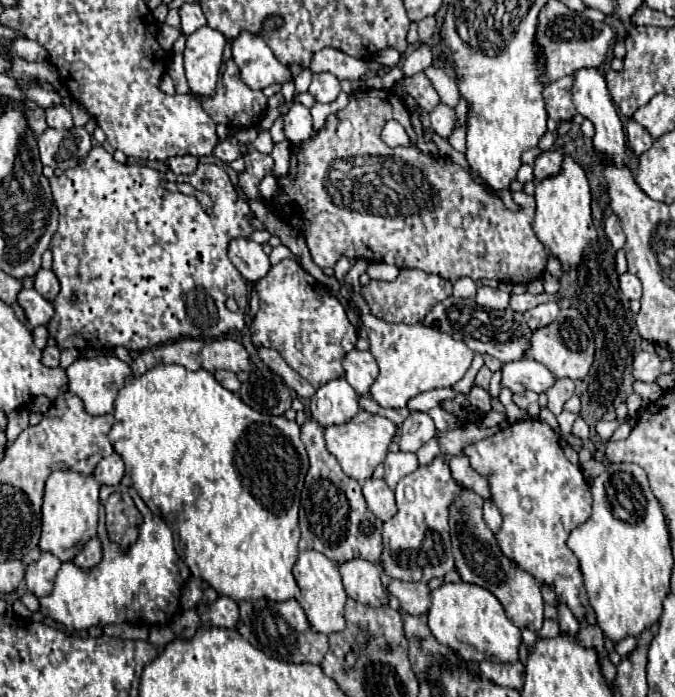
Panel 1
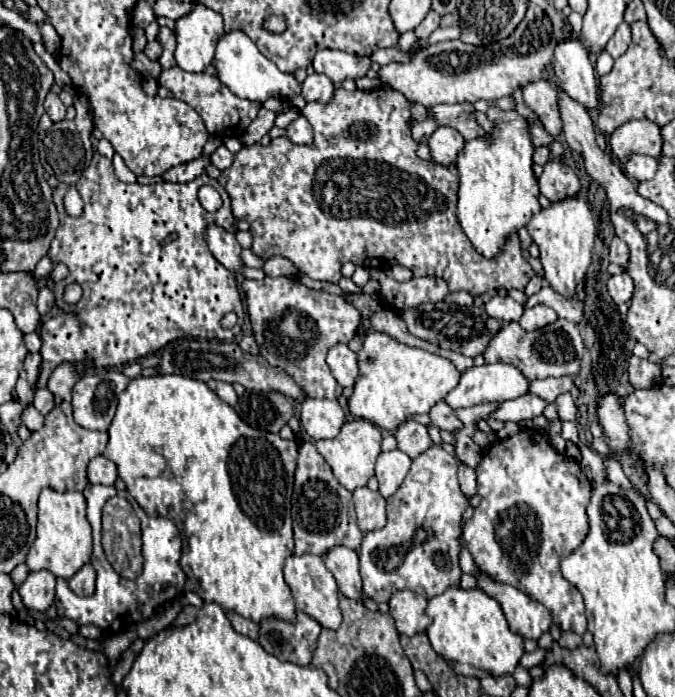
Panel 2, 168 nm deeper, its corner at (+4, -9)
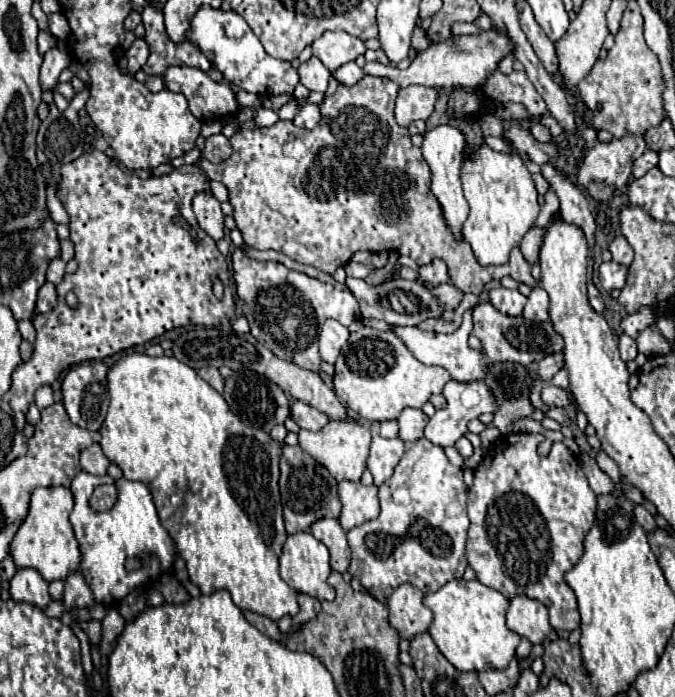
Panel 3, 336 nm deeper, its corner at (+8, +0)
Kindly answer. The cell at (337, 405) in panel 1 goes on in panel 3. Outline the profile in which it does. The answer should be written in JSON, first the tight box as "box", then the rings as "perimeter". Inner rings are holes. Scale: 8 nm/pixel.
{"box":[290,401,328,431],"perimeter":[[[302,401],[292,403],[290,417],[300,425],[300,429],[306,429],[306,431],[318,431],[328,423],[328,417],[324,413],[320,413],[318,409],[314,409]]]}

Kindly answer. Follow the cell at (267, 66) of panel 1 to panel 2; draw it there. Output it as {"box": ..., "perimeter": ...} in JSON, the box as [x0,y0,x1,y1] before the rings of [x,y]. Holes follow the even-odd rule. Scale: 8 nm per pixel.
{"box":[212,30,302,102],"perimeter":[[[240,30],[228,32],[228,34],[224,34],[224,38],[220,38],[212,64],[218,70],[220,82],[224,82],[230,88],[230,92],[236,94],[238,98],[264,102],[266,98],[272,96],[272,98],[280,98],[280,100],[290,100],[290,98],[298,96],[302,90],[292,74],[280,72],[268,58],[264,58],[260,54],[256,44]]]}

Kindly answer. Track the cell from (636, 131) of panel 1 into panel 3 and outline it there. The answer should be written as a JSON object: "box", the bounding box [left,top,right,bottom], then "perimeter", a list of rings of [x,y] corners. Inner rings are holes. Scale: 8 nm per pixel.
{"box":[632,151,658,179],"perimeter":[[[644,151],[644,153],[634,161],[632,175],[638,179],[638,177],[642,177],[644,173],[648,173],[650,169],[654,169],[656,165],[658,165],[658,153],[656,153],[656,151]]]}

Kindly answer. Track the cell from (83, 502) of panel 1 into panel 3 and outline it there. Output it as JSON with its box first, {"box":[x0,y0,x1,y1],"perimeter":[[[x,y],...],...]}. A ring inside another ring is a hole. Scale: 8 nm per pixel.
{"box":[10,487,80,581],"perimeter":[[[38,487],[32,493],[30,511],[14,539],[10,541],[10,557],[18,569],[36,569],[44,581],[66,579],[80,569],[80,549],[76,545],[72,525],[68,521],[72,511],[72,493],[66,487]]]}

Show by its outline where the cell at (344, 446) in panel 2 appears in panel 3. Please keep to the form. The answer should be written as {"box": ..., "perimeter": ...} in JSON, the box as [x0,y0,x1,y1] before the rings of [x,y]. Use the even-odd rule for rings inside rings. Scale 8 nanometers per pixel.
{"box":[298,421,370,481],"perimeter":[[[330,421],[326,427],[320,431],[300,431],[298,433],[300,447],[314,457],[320,465],[324,465],[330,475],[336,481],[360,481],[364,469],[366,469],[366,459],[368,459],[368,449],[370,449],[370,429],[362,421]]]}

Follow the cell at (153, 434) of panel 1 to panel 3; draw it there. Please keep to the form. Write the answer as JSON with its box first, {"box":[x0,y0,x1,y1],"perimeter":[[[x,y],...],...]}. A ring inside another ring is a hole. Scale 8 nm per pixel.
{"box":[100,353,298,621],"perimeter":[[[128,353],[124,357],[120,357],[108,371],[108,393],[110,393],[110,407],[108,407],[108,415],[104,419],[104,425],[100,429],[102,439],[100,439],[100,447],[104,451],[104,455],[116,463],[122,473],[124,479],[128,481],[142,481],[144,485],[148,485],[154,505],[158,509],[160,521],[164,525],[164,529],[170,533],[170,537],[176,543],[176,549],[180,551],[180,555],[186,561],[186,569],[190,573],[190,579],[194,585],[200,587],[202,593],[214,593],[218,589],[226,589],[232,593],[234,603],[242,609],[242,611],[254,611],[260,613],[264,617],[270,617],[274,621],[282,619],[282,617],[294,617],[298,613],[298,603],[296,603],[296,591],[292,587],[288,587],[280,573],[278,573],[278,557],[282,553],[282,545],[286,541],[286,529],[284,529],[284,517],[282,517],[282,503],[280,503],[280,493],[278,493],[278,475],[280,475],[280,467],[278,467],[278,459],[280,459],[280,449],[284,443],[270,439],[268,433],[264,433],[262,429],[254,429],[254,427],[246,427],[226,405],[224,397],[212,389],[192,367],[180,363],[174,357],[148,357],[144,353]]]}

